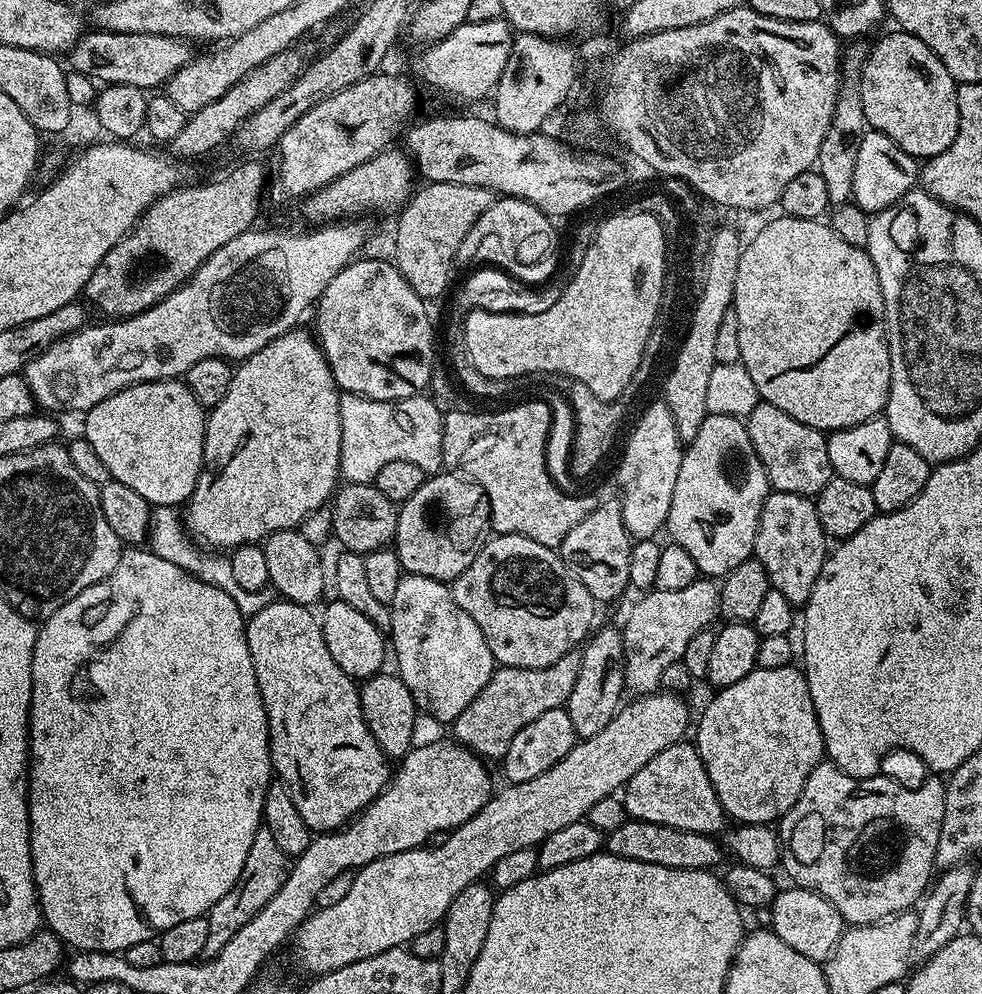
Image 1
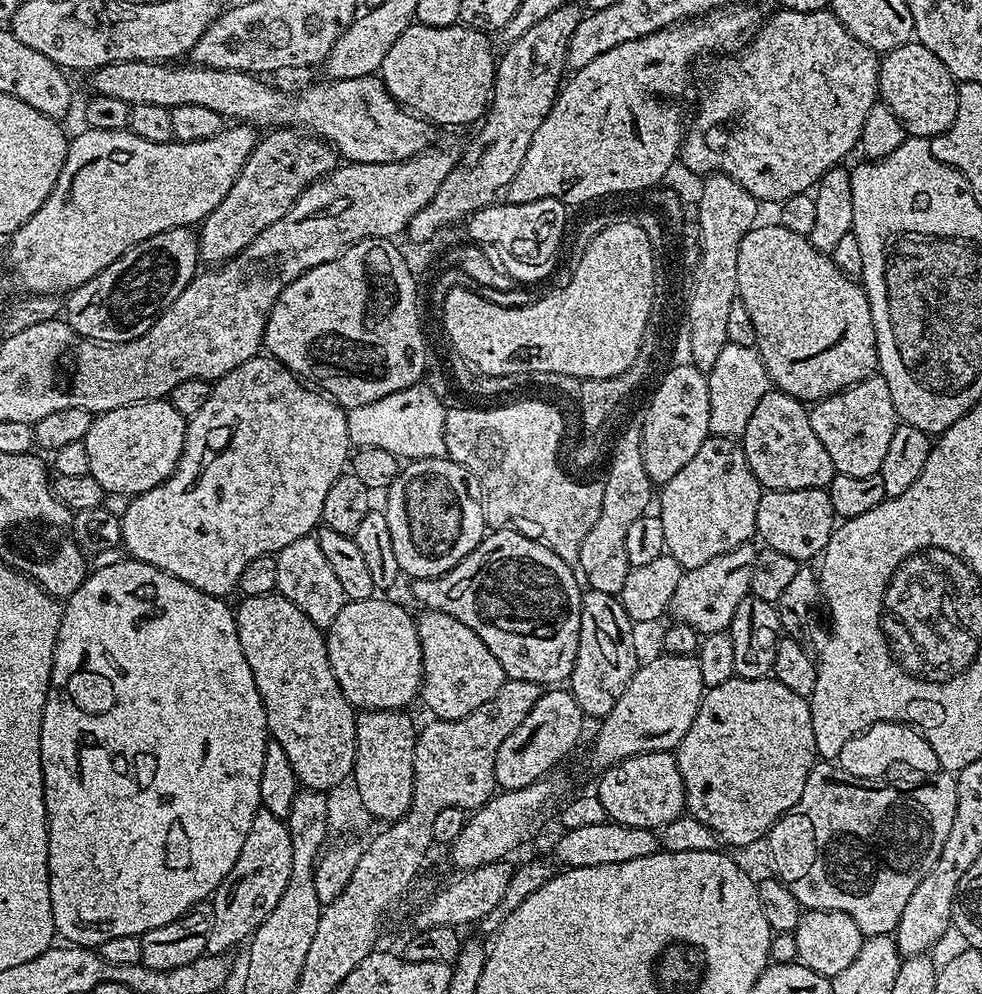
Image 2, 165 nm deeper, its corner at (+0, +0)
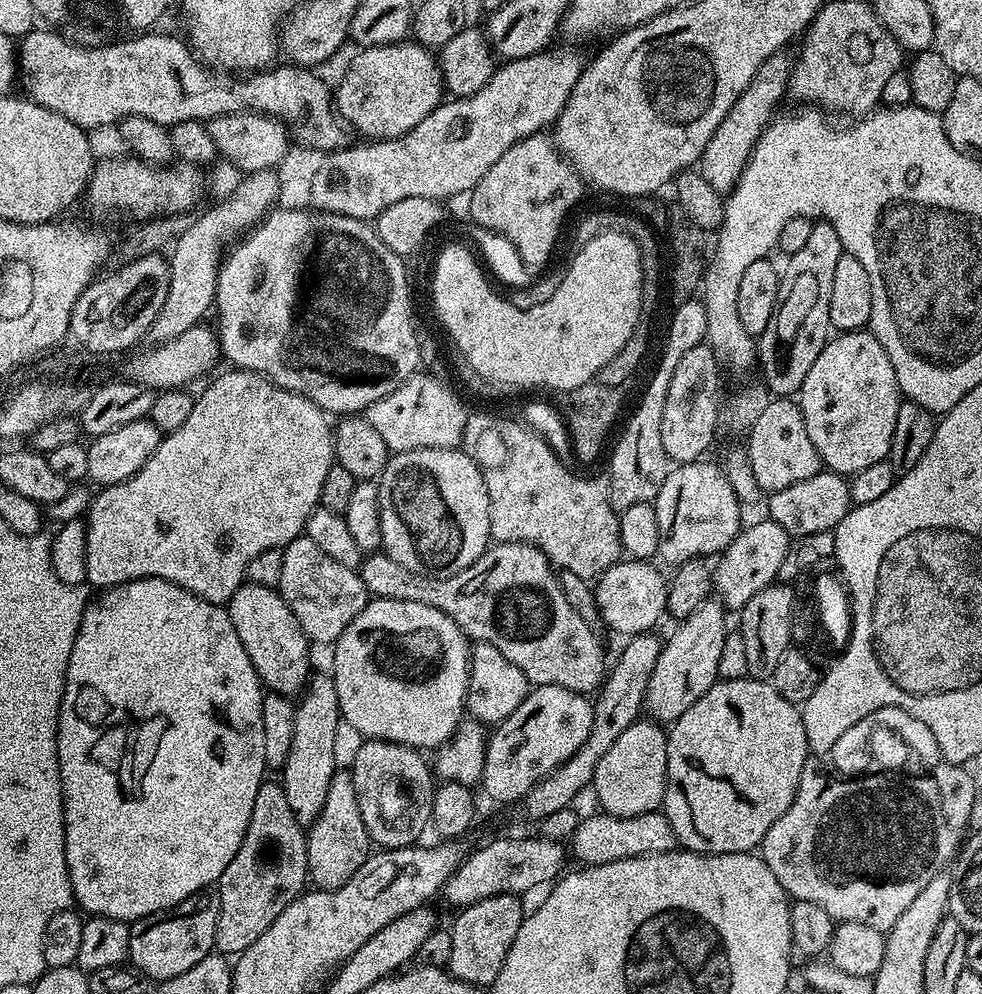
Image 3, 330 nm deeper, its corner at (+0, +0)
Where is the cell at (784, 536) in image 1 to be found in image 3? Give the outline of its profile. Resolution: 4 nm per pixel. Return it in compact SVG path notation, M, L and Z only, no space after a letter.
M821 470L814 478L805 478L778 490L768 497L768 519L778 522L788 531L789 537L803 538L819 532L832 532L846 518L849 508L853 507L848 489L848 480L839 472Z

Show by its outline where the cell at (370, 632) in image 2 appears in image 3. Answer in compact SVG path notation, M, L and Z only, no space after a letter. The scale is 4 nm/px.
M369 599L368 604L342 630L342 634L336 639L334 645L336 653L332 656L331 675L336 682L338 690L338 706L345 725L348 724L356 732L361 732L361 737L370 740L389 740L395 744L405 744L417 750L435 750L445 744L456 733L457 726L462 723L466 716L466 701L468 699L468 662L470 659L470 640L463 630L453 622L449 616L442 614L442 610L434 610L434 606L422 606L422 602L406 602L405 600L377 600Z

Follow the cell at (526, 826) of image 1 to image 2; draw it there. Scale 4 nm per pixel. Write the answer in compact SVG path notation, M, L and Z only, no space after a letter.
M659 654L653 660L648 660L639 665L630 678L622 698L614 702L614 710L603 717L600 733L592 744L592 760L597 764L597 769L603 770L612 764L628 760L643 752L672 752L680 747L682 738L686 738L686 730L690 730L694 718L698 714L698 706L705 694L702 682L702 673L698 671L698 662L695 656L670 656Z

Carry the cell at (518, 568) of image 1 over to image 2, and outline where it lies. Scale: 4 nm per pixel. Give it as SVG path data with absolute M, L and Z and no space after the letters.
M513 527L489 531L480 545L458 562L458 566L430 580L412 580L410 586L421 609L450 614L450 618L458 618L462 626L470 626L470 630L486 642L486 650L498 658L507 679L560 686L563 680L565 683L571 677L578 654L582 584L573 565L558 558L554 550L539 540L532 540Z

